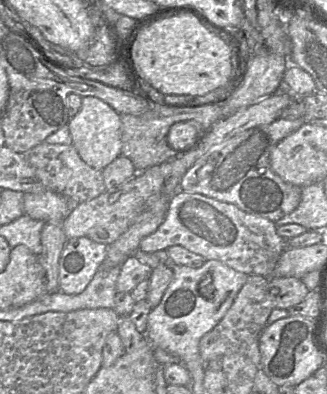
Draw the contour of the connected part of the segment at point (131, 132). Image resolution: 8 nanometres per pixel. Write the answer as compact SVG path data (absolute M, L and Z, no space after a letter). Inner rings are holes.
M149 100L149 107L142 115L120 114L122 125L121 155L129 158L138 172L160 165L175 158L179 152L168 144L168 132L178 122L195 121L208 131L222 119L222 104L212 103L198 106L168 106Z

